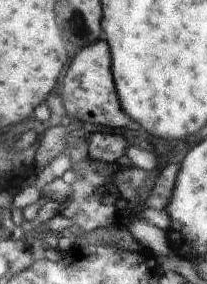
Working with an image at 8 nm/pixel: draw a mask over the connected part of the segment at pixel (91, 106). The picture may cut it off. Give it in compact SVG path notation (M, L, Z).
M96 41L88 49L78 49L74 59L68 64L68 71L61 81L61 96L67 115L74 120L104 125L106 127L133 127L132 119L120 105L118 95L114 93L114 78L110 69L110 49L106 41Z

